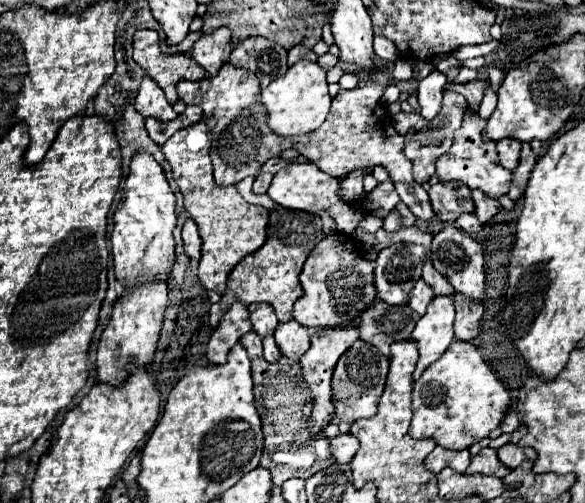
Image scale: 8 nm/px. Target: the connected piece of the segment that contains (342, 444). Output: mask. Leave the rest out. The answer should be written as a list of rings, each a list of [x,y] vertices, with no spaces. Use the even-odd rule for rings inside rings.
[[[338,434],[330,438],[330,450],[338,464],[348,464],[358,450],[358,440],[352,434]]]

